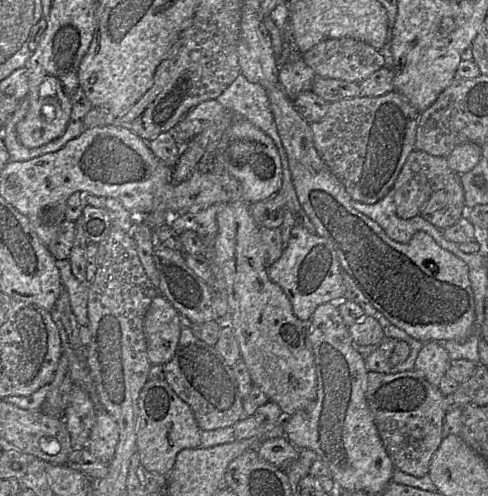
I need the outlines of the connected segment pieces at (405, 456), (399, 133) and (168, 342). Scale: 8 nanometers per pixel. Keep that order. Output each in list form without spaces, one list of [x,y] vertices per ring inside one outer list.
[[[416,369],[395,374],[368,371],[365,380],[365,398],[373,416],[384,448],[395,469],[421,478],[428,474],[430,461],[443,441],[444,395]]]
[[[392,90],[378,97],[358,96],[354,98],[342,99],[332,102],[324,118],[319,122],[311,123],[311,131],[313,135],[314,146],[327,165],[329,170],[341,181],[345,190],[354,201],[359,201],[364,204],[374,204],[382,199],[392,188],[401,168],[403,167],[407,157],[414,150],[416,125],[419,112],[409,103],[409,101],[398,91]]]
[[[156,295],[143,319],[147,356],[153,365],[169,362],[179,341],[183,319],[177,310],[161,295]]]

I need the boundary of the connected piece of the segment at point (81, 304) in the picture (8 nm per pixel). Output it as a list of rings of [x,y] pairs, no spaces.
[[[69,259],[56,261],[64,291],[68,294],[71,311],[80,326],[88,324],[87,301],[89,284],[80,282],[72,273]]]

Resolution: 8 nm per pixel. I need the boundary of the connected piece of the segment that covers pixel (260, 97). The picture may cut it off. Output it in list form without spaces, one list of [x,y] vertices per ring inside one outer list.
[[[240,73],[216,100],[236,117],[250,121],[270,136],[283,163],[281,153],[284,153],[284,150],[281,138],[270,108],[269,98],[263,87],[248,81]]]

